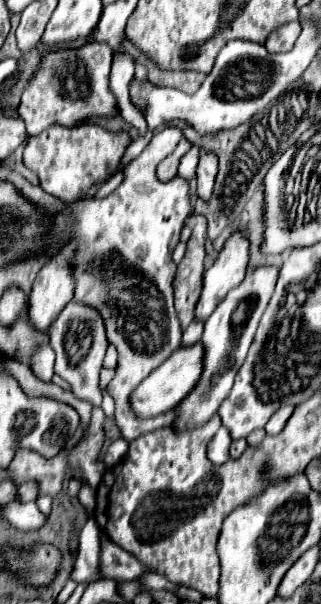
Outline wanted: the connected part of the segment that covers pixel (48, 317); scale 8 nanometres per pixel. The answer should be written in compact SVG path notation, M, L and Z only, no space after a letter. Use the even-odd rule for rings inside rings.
M70 241L62 247L38 273L32 293L30 293L30 309L28 317L36 331L46 331L48 323L52 323L62 307L74 297L76 279L72 275L72 261L78 245Z

